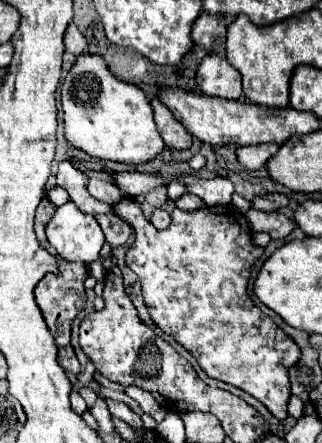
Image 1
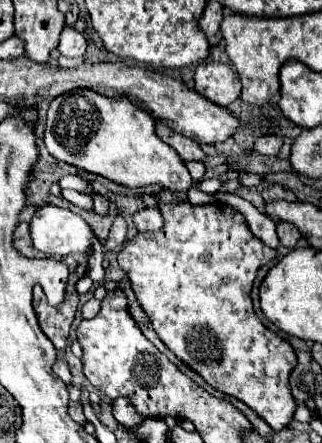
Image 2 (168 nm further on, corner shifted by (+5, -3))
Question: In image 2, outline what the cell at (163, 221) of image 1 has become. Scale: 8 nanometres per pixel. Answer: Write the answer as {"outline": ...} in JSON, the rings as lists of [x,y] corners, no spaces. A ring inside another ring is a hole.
{"outline":[[[145,208],[135,214],[135,226],[139,232],[151,232],[163,228],[163,216],[159,208]]]}

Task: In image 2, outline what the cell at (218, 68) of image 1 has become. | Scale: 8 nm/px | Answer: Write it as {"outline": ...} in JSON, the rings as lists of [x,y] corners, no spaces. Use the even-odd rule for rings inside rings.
{"outline":[[[205,62],[197,66],[195,90],[219,106],[229,106],[239,98],[241,82],[231,66]]]}

